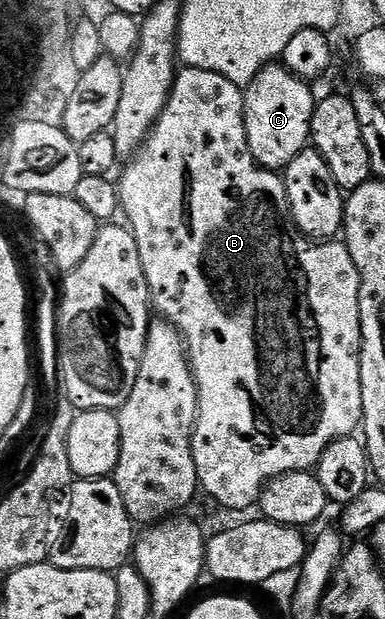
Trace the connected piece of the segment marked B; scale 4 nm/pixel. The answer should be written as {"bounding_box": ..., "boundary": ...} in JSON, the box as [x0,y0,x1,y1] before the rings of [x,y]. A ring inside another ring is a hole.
{"bounding_box":[118,67,364,509],"boundary":[[[184,67],[184,68],[181,68],[181,69],[180,69],[180,70],[179,70],[179,72],[177,72],[177,75],[176,75],[176,81],[175,81],[175,83],[173,83],[173,84],[172,84],[172,93],[171,93],[171,95],[170,95],[170,96],[168,96],[168,102],[167,102],[167,103],[166,103],[166,107],[165,107],[165,108],[164,108],[164,110],[163,110],[163,111],[162,111],[162,115],[161,115],[161,116],[160,116],[160,118],[158,118],[158,119],[157,119],[157,120],[156,120],[156,126],[154,126],[154,128],[152,128],[152,131],[151,131],[151,133],[149,133],[149,134],[148,134],[148,137],[147,137],[147,138],[146,138],[146,139],[145,139],[145,140],[144,140],[144,143],[143,143],[143,145],[141,145],[141,146],[140,146],[140,148],[139,148],[139,149],[137,149],[137,150],[136,150],[136,152],[135,152],[135,153],[133,153],[133,154],[131,154],[131,157],[130,157],[130,160],[129,160],[129,161],[132,161],[132,162],[130,162],[130,163],[129,163],[129,165],[128,165],[128,166],[126,166],[126,165],[127,165],[127,164],[125,164],[125,165],[124,165],[124,166],[123,166],[123,169],[124,169],[124,168],[125,168],[125,169],[124,169],[124,174],[122,174],[122,173],[123,173],[123,169],[122,169],[122,172],[121,172],[121,173],[120,173],[120,174],[119,174],[119,177],[118,177],[118,188],[119,188],[119,191],[120,191],[120,207],[121,207],[121,210],[122,210],[122,213],[123,213],[123,216],[125,216],[125,215],[126,215],[126,216],[128,216],[128,221],[129,221],[129,222],[128,222],[128,221],[127,221],[127,224],[128,224],[128,225],[129,225],[129,226],[130,226],[130,228],[131,228],[131,230],[132,230],[132,234],[133,234],[133,235],[134,235],[134,239],[135,239],[135,240],[136,240],[136,242],[137,242],[137,243],[138,243],[138,255],[139,255],[139,256],[140,256],[140,258],[141,258],[141,259],[142,259],[142,271],[143,271],[143,272],[144,272],[144,274],[145,274],[145,275],[146,275],[146,283],[147,283],[147,284],[148,284],[148,296],[149,296],[149,298],[150,298],[150,301],[151,301],[151,304],[152,304],[152,305],[153,305],[153,306],[155,306],[155,308],[156,308],[156,305],[157,305],[157,307],[158,307],[158,308],[160,308],[160,309],[164,309],[164,313],[162,313],[162,317],[163,317],[163,320],[165,320],[165,321],[169,321],[169,323],[170,323],[170,324],[172,324],[172,326],[173,326],[173,327],[175,327],[175,328],[176,328],[176,329],[177,329],[177,331],[178,331],[178,332],[179,332],[179,333],[180,333],[180,336],[181,336],[181,337],[183,337],[183,338],[184,338],[184,343],[185,343],[185,346],[186,346],[186,348],[187,348],[187,350],[188,350],[188,363],[189,363],[189,365],[191,365],[191,367],[192,367],[192,377],[193,377],[193,379],[195,379],[195,381],[196,381],[196,390],[197,390],[197,391],[198,391],[198,411],[197,411],[197,412],[196,412],[196,426],[195,426],[195,427],[194,427],[194,431],[193,431],[193,432],[192,432],[192,454],[193,454],[193,455],[194,455],[194,467],[195,467],[195,468],[196,468],[196,470],[197,470],[197,471],[198,471],[198,479],[199,479],[199,480],[200,480],[200,489],[201,489],[201,490],[203,490],[203,492],[205,492],[205,491],[206,491],[206,492],[208,492],[208,493],[209,493],[209,495],[210,495],[210,496],[212,496],[212,497],[213,497],[213,499],[214,499],[214,500],[216,500],[216,501],[214,501],[214,502],[215,502],[215,504],[216,504],[216,505],[217,505],[217,506],[219,506],[219,508],[222,508],[222,509],[232,509],[232,508],[247,508],[247,507],[249,507],[249,506],[250,506],[250,505],[251,505],[251,504],[254,504],[254,503],[256,503],[256,502],[259,502],[259,500],[260,500],[260,495],[261,495],[261,493],[263,493],[263,492],[264,492],[264,487],[265,487],[265,485],[267,485],[267,484],[268,484],[268,482],[270,482],[270,481],[273,481],[273,479],[275,479],[275,478],[276,478],[276,477],[281,477],[281,476],[282,476],[282,475],[286,475],[286,474],[287,474],[287,473],[307,473],[307,472],[309,472],[309,471],[312,471],[312,470],[315,470],[315,468],[316,468],[316,466],[317,466],[317,465],[319,465],[319,464],[320,464],[320,460],[321,460],[321,459],[322,459],[322,455],[323,455],[323,454],[324,454],[324,452],[325,452],[325,451],[326,451],[326,447],[330,447],[330,443],[334,443],[334,442],[335,442],[335,441],[337,441],[337,440],[338,440],[338,439],[342,439],[342,438],[343,438],[343,437],[350,437],[350,436],[353,436],[353,434],[355,434],[355,433],[356,433],[356,432],[357,432],[357,430],[359,430],[359,429],[360,429],[360,428],[361,428],[361,425],[362,425],[362,422],[363,422],[363,419],[364,419],[364,412],[363,412],[363,411],[362,411],[362,375],[361,375],[361,374],[360,374],[360,276],[359,276],[359,275],[358,275],[358,271],[357,271],[357,270],[356,270],[356,268],[355,268],[355,267],[354,267],[354,259],[350,259],[350,251],[349,251],[349,250],[348,250],[348,246],[347,246],[347,245],[345,245],[345,244],[343,244],[343,243],[341,243],[341,242],[340,242],[340,241],[339,241],[339,240],[336,240],[336,239],[324,239],[324,240],[321,240],[321,241],[319,241],[319,240],[316,240],[316,239],[313,239],[313,238],[310,238],[310,237],[306,237],[306,236],[304,236],[304,234],[303,234],[303,233],[301,233],[301,231],[300,231],[300,229],[299,229],[299,228],[298,228],[298,227],[297,227],[297,225],[296,225],[296,220],[295,220],[295,219],[294,219],[294,218],[292,218],[292,208],[291,208],[291,207],[290,207],[290,203],[289,203],[289,202],[288,202],[288,192],[287,192],[287,191],[286,191],[286,187],[285,187],[285,186],[284,186],[284,178],[283,178],[283,176],[281,176],[281,174],[280,174],[280,173],[279,173],[279,172],[276,172],[276,171],[273,171],[273,170],[270,170],[270,169],[263,169],[263,168],[262,168],[262,166],[260,166],[260,164],[259,164],[259,163],[257,163],[257,162],[256,162],[256,160],[255,160],[255,159],[254,159],[254,155],[253,155],[253,154],[252,154],[252,152],[251,152],[251,151],[250,151],[250,147],[249,147],[249,146],[248,146],[248,140],[247,140],[247,139],[246,139],[246,123],[245,123],[245,122],[244,122],[244,89],[243,89],[243,88],[241,88],[241,86],[239,86],[239,85],[235,85],[235,84],[234,84],[234,83],[230,83],[230,79],[226,79],[226,78],[225,78],[225,77],[223,77],[223,76],[222,76],[222,75],[214,75],[214,71],[202,71],[202,70],[201,70],[201,69],[190,69],[190,68],[187,68],[187,67]]]}

